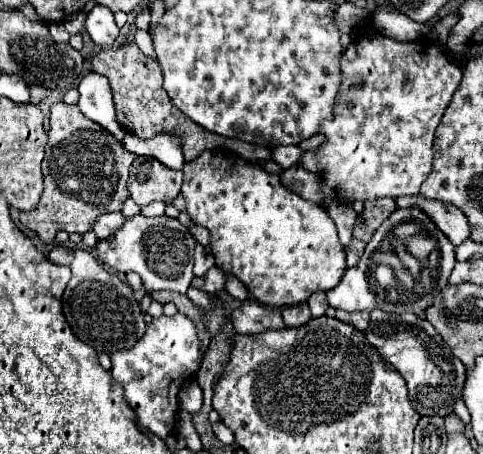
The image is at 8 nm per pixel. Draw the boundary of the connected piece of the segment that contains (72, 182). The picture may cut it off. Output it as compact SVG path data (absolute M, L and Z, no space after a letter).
M63 102L51 108L49 118L49 142L43 158L45 190L35 210L21 212L21 224L35 232L41 242L53 244L53 236L59 230L85 234L93 228L101 214L121 210L129 198L129 168L133 162L121 142L113 140L107 130L101 130L95 122L85 118L77 106Z

